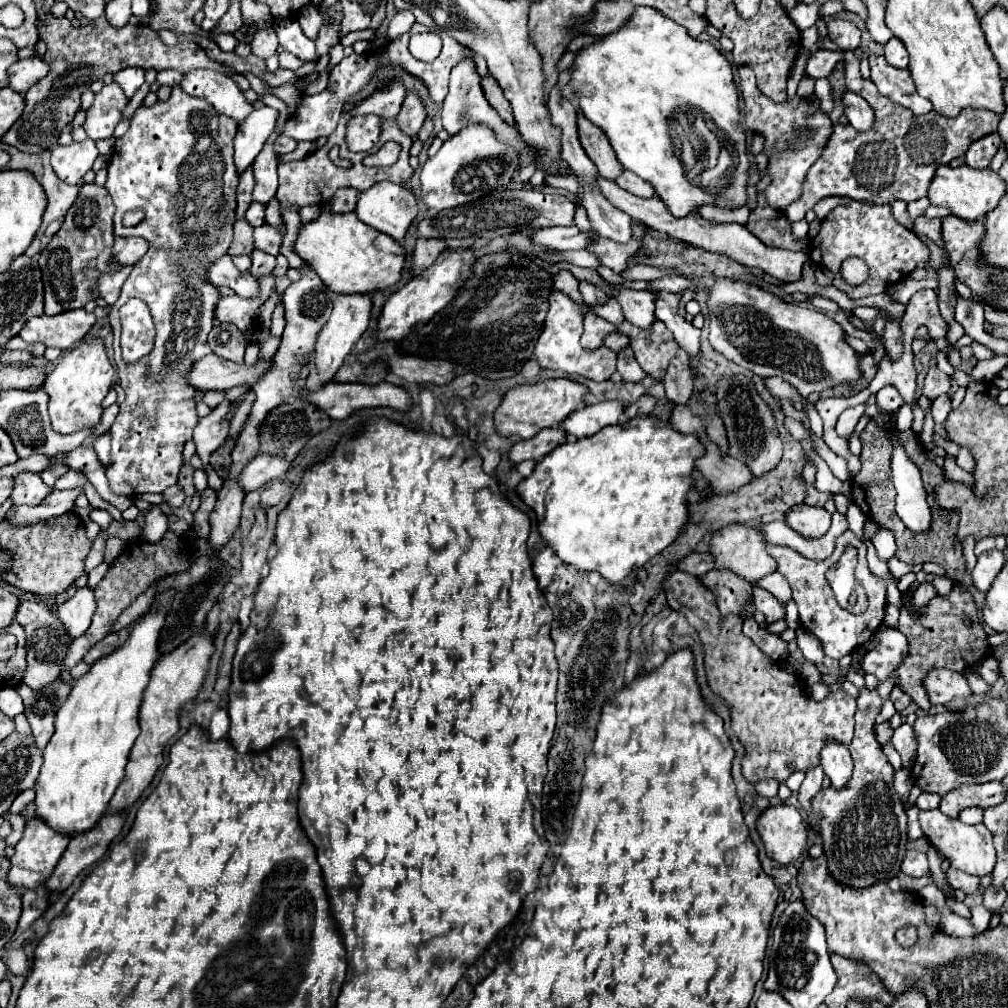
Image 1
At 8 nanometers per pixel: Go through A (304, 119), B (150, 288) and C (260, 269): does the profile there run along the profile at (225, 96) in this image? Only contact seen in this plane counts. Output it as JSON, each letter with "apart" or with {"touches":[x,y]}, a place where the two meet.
{"A":"apart","B":{"touches":[208,103]},"C":"apart"}

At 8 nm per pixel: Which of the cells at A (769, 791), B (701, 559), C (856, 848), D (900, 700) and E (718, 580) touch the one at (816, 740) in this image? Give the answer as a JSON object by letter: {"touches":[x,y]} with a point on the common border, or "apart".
{"A":{"touches":[768,778]},"B":{"touches":[688,573]},"C":{"touches":[854,722]},"D":"apart","E":{"touches":[715,600]}}

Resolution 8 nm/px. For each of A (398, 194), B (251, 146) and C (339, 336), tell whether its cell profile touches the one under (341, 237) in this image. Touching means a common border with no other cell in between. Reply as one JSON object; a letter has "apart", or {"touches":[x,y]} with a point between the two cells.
{"A":{"touches":[375,228]},"B":"apart","C":{"touches":[354,293]}}

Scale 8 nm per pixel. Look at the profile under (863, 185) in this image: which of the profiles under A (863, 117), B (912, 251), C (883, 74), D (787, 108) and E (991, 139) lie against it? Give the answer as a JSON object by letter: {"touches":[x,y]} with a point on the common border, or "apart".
{"A":{"touches":[869,106]},"B":{"touches":[870,203]},"C":{"touches":[897,102]},"D":{"touches":[810,169]},"E":{"touches":[978,138]}}

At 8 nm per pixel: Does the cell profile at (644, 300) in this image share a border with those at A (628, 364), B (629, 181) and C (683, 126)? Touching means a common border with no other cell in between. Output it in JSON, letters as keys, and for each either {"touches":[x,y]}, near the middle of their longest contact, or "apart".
{"A":"apart","B":"apart","C":"apart"}

